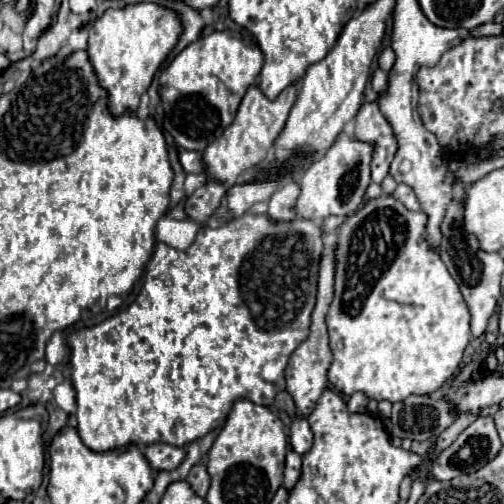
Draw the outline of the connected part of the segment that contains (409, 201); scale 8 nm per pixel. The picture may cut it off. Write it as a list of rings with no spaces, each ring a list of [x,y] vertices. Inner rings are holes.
[[[399,184],[397,186],[397,190],[393,192],[393,196],[407,208],[407,210],[413,210],[413,212],[417,212],[419,210],[419,202],[417,202],[417,196],[415,196],[415,192],[407,186],[407,184]]]

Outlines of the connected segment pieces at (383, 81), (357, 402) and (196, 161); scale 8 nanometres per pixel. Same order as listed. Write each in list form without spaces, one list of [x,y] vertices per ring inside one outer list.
[[[375,70],[373,78],[371,78],[371,84],[373,84],[373,90],[377,94],[383,94],[387,92],[387,74],[383,70]]]
[[[357,392],[357,394],[353,394],[351,398],[349,398],[349,402],[347,402],[347,408],[349,408],[349,412],[351,414],[359,414],[359,412],[365,412],[365,408],[367,408],[367,396],[365,394],[361,394],[361,392]]]
[[[183,150],[179,154],[179,162],[183,166],[183,170],[189,174],[201,174],[203,172],[203,160],[201,160],[201,152],[189,152],[189,150]]]

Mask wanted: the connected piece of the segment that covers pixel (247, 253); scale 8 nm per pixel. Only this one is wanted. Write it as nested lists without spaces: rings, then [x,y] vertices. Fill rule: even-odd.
[[[243,214],[239,218],[233,218],[229,224],[221,228],[203,226],[197,232],[195,242],[187,250],[175,250],[167,244],[157,244],[151,260],[145,266],[145,282],[135,302],[125,312],[107,318],[105,322],[93,328],[77,330],[67,338],[71,348],[71,384],[77,392],[75,394],[77,420],[79,420],[77,432],[79,436],[83,436],[83,444],[87,444],[87,448],[96,452],[123,448],[123,444],[149,446],[149,444],[157,444],[159,440],[183,448],[185,444],[203,438],[211,430],[221,428],[223,420],[227,420],[227,412],[231,412],[231,404],[237,398],[249,398],[255,404],[271,406],[273,398],[281,390],[285,390],[285,366],[289,362],[289,356],[309,336],[311,312],[315,308],[315,294],[317,294],[317,268],[319,268],[321,250],[323,250],[323,240],[317,222],[299,218],[287,224],[273,224],[265,214]]]

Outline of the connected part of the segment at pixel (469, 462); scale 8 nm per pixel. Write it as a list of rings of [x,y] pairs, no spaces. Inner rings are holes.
[[[479,418],[471,426],[467,426],[449,448],[445,448],[437,456],[433,464],[433,478],[453,480],[461,474],[473,474],[489,460],[493,460],[501,446],[503,442],[497,436],[493,418]]]

